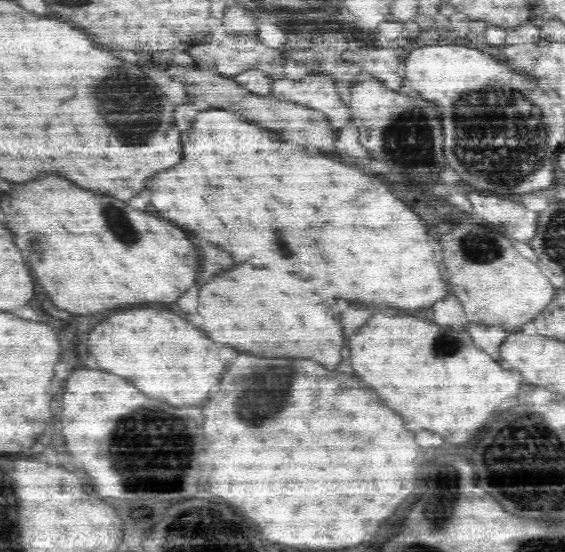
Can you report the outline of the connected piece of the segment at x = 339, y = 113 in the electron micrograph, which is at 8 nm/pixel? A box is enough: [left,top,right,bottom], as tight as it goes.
[271,77,351,129]

